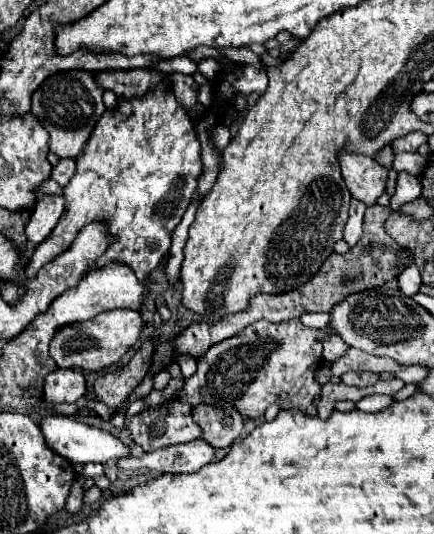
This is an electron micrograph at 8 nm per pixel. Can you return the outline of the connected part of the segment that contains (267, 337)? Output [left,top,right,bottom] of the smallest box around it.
[178,319,334,419]

